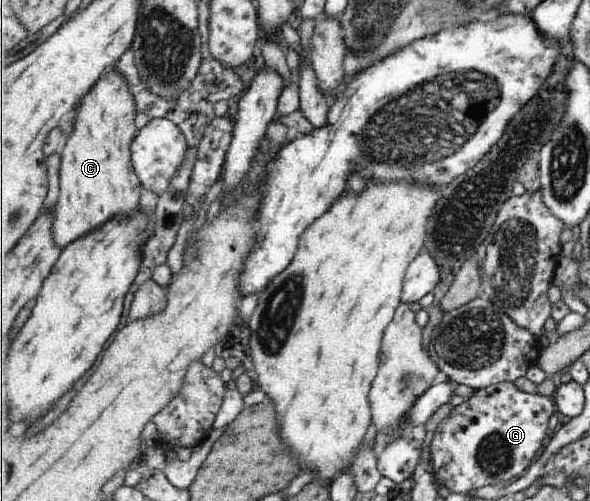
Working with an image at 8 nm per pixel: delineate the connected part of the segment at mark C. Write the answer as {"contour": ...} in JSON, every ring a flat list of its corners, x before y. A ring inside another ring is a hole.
{"contour":[[119,72,107,73,78,106,73,134,66,139,60,152,60,189,54,209,54,236,59,248,71,246,73,240,89,236,107,222,131,222,139,214,139,176,132,162,132,146,138,137,138,107,127,80]]}

